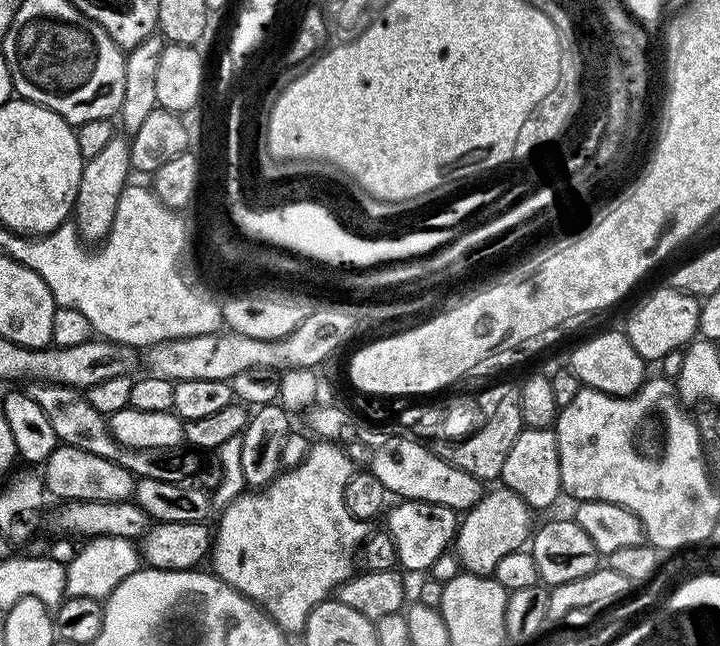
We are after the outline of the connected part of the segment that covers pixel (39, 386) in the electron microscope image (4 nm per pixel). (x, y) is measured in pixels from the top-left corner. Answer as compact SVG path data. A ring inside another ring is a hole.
M36 382L31 385L30 394L34 402L42 406L46 418L50 418L50 426L54 426L54 434L60 444L69 444L78 450L98 454L98 458L106 458L122 466L136 478L155 478L157 482L174 482L182 486L197 484L198 487L209 490L215 490L220 482L219 461L191 447L181 446L162 450L138 450L124 447L109 430L105 416L98 410L94 410L87 395L79 388L72 388L68 384Z

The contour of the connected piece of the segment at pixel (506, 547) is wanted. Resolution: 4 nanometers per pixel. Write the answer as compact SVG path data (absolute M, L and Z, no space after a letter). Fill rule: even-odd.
M496 486L493 492L485 491L473 508L463 513L456 530L454 555L459 567L475 576L492 576L498 562L506 554L521 551L529 543L534 531L533 509L528 507L514 490Z

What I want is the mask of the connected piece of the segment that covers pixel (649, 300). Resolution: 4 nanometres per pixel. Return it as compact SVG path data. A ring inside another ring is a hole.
M665 286L656 288L628 316L626 335L630 346L638 350L645 362L660 362L664 355L679 352L697 339L700 330L700 305L697 297Z

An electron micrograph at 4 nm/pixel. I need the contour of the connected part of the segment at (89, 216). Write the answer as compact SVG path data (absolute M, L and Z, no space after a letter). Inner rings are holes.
M120 134L110 138L110 143L95 158L84 161L82 182L78 182L74 209L74 223L81 240L100 242L108 235L110 226L114 222L114 214L118 210L118 198L122 198L122 190L128 187L132 175L130 143Z

